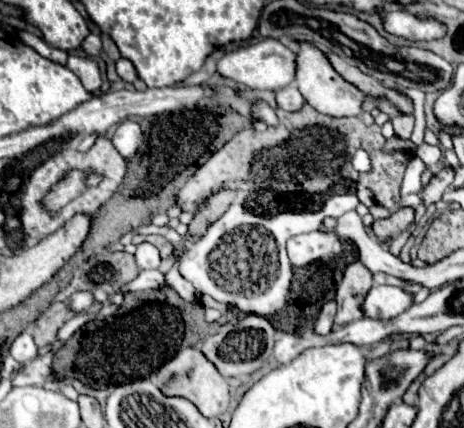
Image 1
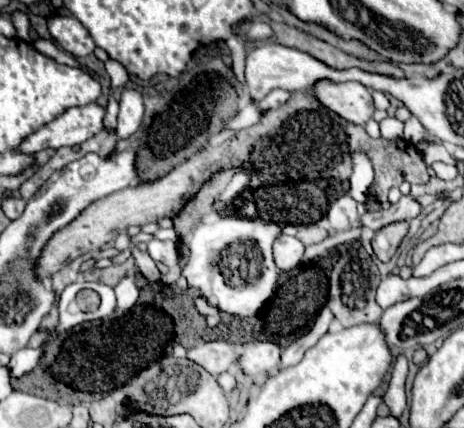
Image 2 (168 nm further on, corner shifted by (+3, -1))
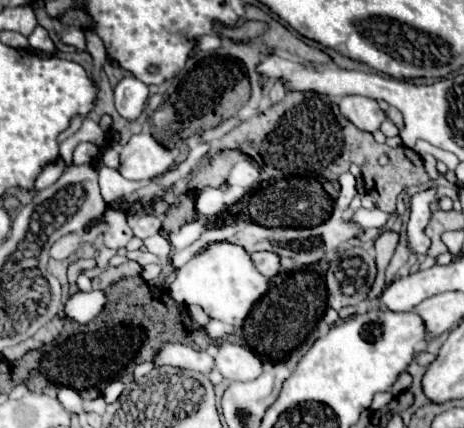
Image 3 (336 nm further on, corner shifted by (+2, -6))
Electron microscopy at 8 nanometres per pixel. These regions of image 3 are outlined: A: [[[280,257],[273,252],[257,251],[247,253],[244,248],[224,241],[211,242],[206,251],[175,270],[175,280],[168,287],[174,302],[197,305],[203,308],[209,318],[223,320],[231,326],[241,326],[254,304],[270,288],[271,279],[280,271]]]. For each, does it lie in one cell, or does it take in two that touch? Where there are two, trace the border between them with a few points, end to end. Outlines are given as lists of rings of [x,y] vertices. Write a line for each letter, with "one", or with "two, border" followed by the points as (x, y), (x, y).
A: two, border (250, 253), (252, 264), (270, 280)

